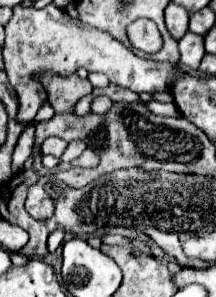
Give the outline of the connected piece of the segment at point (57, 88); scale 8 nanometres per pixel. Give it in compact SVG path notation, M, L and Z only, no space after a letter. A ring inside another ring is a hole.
M37 73L35 77L39 83L43 83L55 113L71 113L75 101L93 91L91 83L87 79L81 79L77 73L65 77L57 73Z

